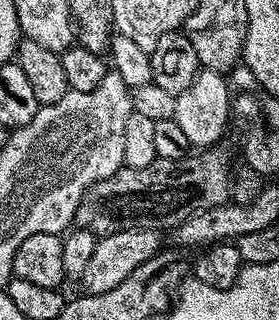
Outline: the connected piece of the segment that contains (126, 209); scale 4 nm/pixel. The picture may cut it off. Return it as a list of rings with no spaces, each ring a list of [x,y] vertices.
[[[198,151],[179,161],[156,159],[152,163],[148,163],[148,167],[136,167],[135,169],[123,167],[116,170],[111,177],[96,182],[86,192],[74,216],[75,222],[81,228],[91,229],[95,235],[128,231],[129,229],[157,229],[159,231],[167,229],[170,231],[200,211],[227,204],[230,201],[232,160],[230,161],[230,157],[226,153],[214,152],[218,151]]]

